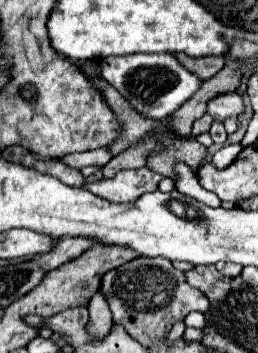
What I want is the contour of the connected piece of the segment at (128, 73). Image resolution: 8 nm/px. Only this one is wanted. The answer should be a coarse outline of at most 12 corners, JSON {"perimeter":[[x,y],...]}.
{"perimeter":[[175,54],[109,56],[103,78],[163,120],[203,84]]}

